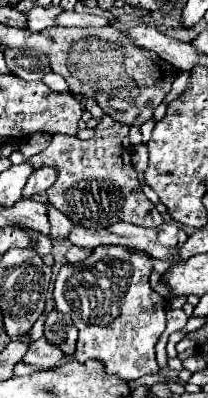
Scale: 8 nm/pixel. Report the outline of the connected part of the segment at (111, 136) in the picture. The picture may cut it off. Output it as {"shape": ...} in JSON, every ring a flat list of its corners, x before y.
{"shape":[[93,99,85,101,85,111,89,111,91,117,99,119,95,135,91,139,81,141,73,136,57,133,53,135,53,141,45,151,27,159,33,169,45,165,57,169,57,179,47,189,49,203,63,215,67,215,75,225,91,229,105,229,119,221,129,221,145,227,161,225,163,215,155,211,155,205,145,197,137,179,137,171,131,163,133,145,129,143,129,125,107,117,99,103,95,103]]}

